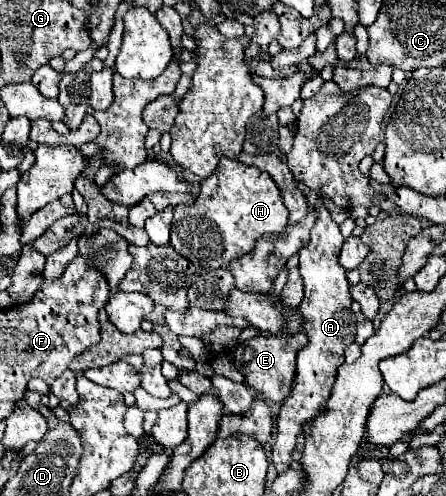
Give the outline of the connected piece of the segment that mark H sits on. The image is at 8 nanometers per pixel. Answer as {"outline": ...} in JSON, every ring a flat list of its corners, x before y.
{"outline":[[223,156,217,170,201,182,195,204,175,206,171,246,193,264,205,268,227,268,233,258,251,252,257,238,263,234,281,234,287,220,289,212,283,206,281,192,271,176,255,166]]}

